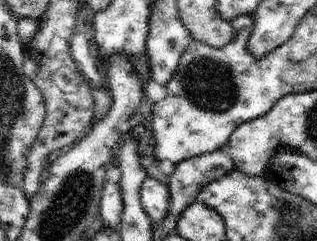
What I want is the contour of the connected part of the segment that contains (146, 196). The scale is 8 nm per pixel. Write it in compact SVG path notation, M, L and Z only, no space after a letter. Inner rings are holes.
M147 175L140 186L140 195L142 208L150 217L152 225L166 218L171 198L166 184Z

